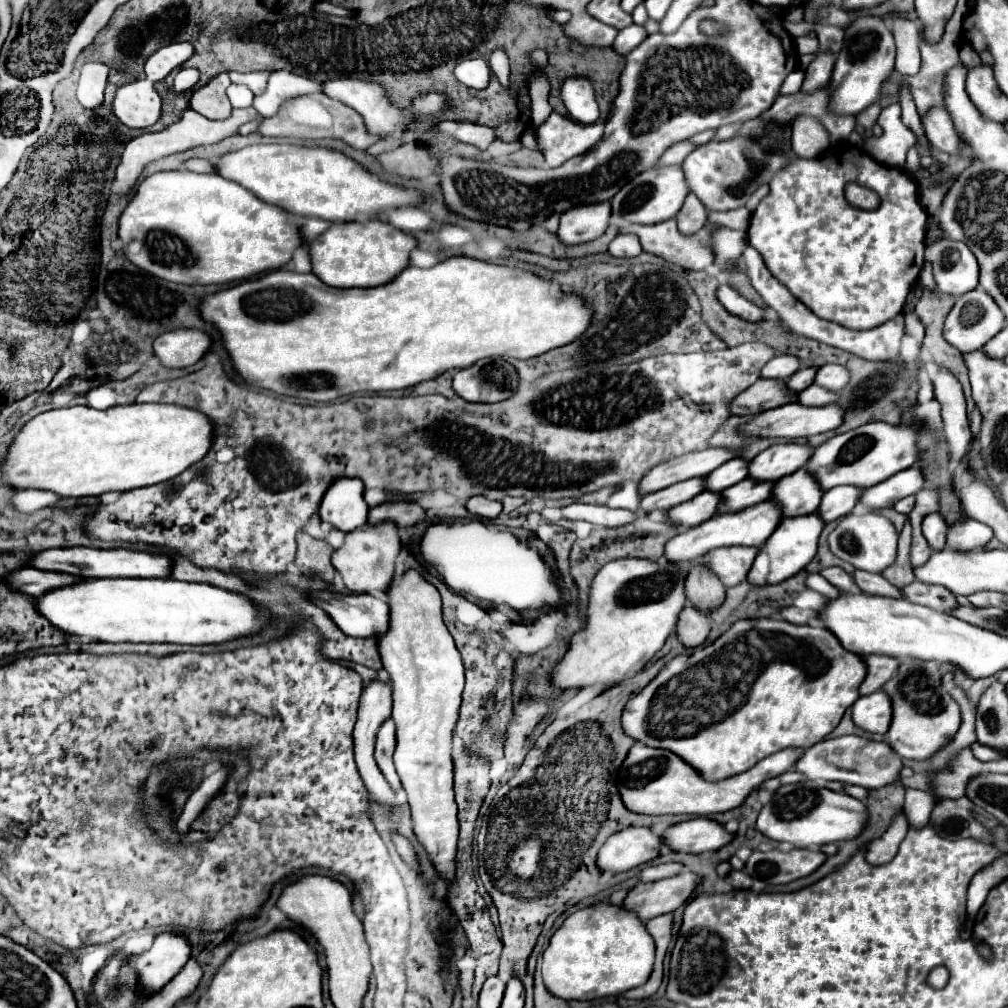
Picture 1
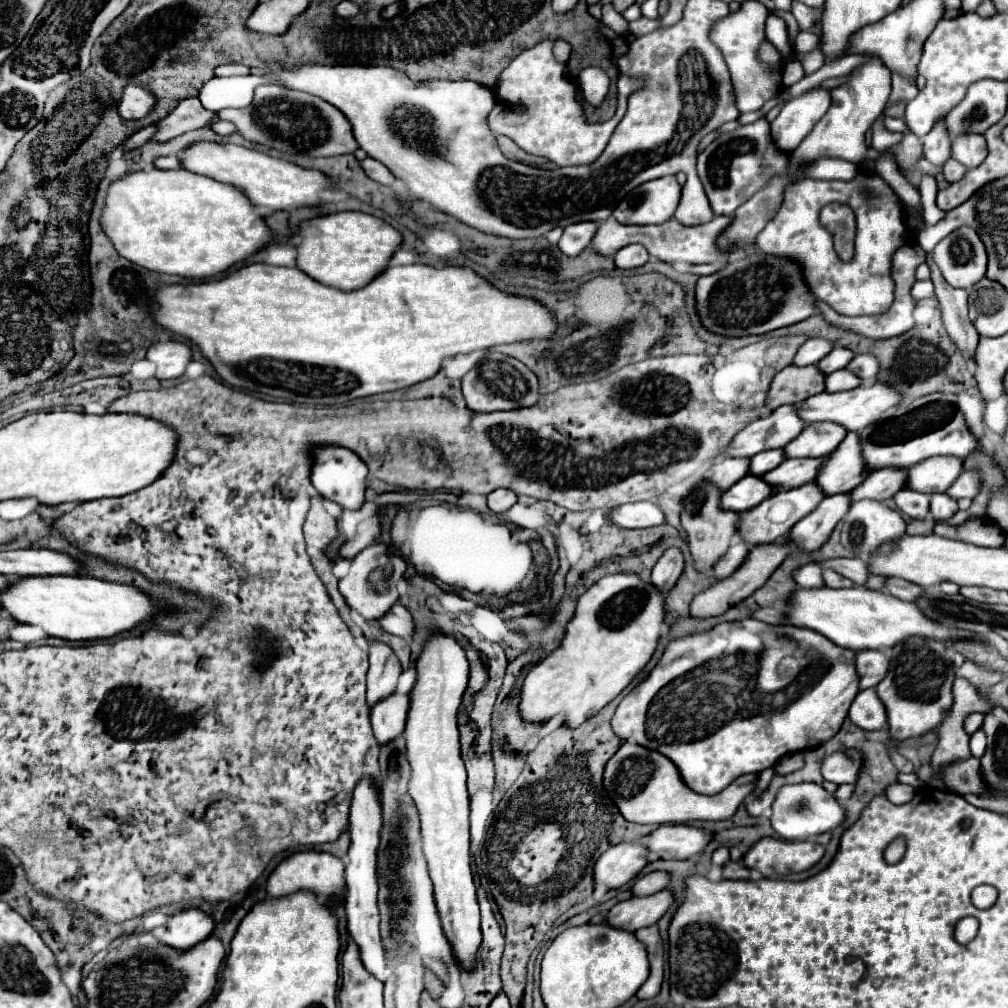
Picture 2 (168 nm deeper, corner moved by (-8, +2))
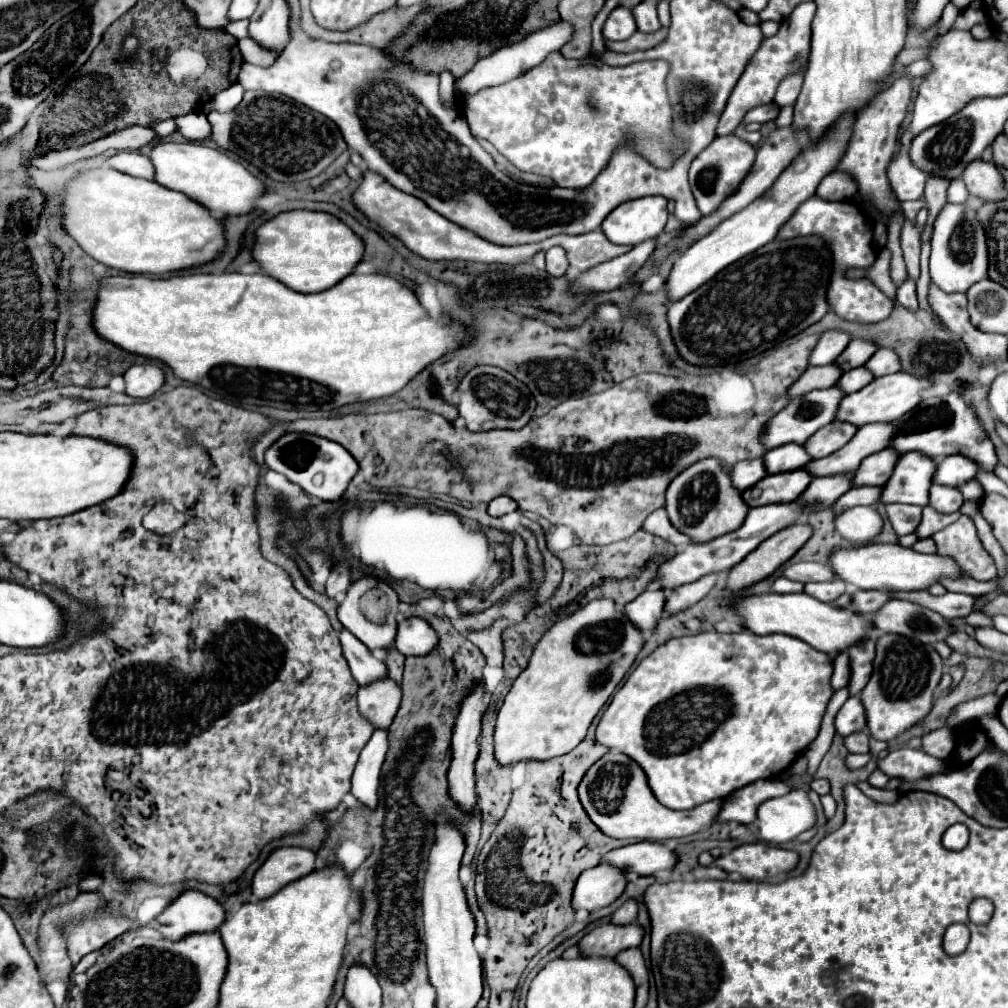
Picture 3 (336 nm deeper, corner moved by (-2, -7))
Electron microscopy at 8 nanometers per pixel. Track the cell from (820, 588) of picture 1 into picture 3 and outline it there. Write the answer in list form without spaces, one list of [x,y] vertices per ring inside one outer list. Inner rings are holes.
[[[784,576],[776,578],[772,584],[772,592],[778,592],[778,594],[790,594],[790,592],[802,592],[802,590],[804,590],[804,584],[788,580]]]

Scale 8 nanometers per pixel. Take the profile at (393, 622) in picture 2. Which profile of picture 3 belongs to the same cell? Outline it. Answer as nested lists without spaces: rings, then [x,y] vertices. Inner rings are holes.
[[[412,616],[398,622],[396,648],[404,656],[424,656],[426,652],[432,652],[436,644],[438,644],[438,634],[424,618]]]

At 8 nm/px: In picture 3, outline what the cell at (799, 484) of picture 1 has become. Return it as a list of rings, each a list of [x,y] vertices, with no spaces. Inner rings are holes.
[[[892,448],[880,450],[866,460],[862,460],[860,468],[854,472],[854,486],[862,484],[874,484],[874,486],[884,486],[888,482],[888,476],[892,474],[892,468],[896,466],[896,452]]]

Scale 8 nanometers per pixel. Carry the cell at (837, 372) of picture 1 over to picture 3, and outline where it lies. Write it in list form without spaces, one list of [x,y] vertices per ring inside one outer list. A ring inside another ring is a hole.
[[[880,348],[868,362],[866,366],[874,372],[874,376],[884,376],[900,370],[900,356],[892,352],[890,348]]]

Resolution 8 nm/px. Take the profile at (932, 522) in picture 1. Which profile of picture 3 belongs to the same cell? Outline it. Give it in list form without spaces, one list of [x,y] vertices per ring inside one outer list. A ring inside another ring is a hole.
[[[932,484],[930,488],[930,506],[942,514],[956,512],[964,504],[964,498],[960,496],[958,488],[942,486],[942,484]]]

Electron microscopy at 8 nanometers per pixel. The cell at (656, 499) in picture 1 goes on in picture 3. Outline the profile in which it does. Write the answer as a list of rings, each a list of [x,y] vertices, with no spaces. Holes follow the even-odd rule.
[[[756,458],[756,460],[744,460],[744,462],[738,462],[732,470],[730,470],[730,476],[732,476],[732,482],[738,490],[746,490],[750,488],[752,484],[756,484],[758,480],[762,480],[764,476],[768,476],[766,468],[764,468],[764,460],[762,458]]]

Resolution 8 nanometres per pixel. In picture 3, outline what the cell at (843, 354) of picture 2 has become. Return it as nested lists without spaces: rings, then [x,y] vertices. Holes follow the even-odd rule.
[[[852,340],[852,344],[848,344],[848,348],[838,356],[836,364],[848,372],[852,368],[858,368],[862,364],[866,364],[872,354],[876,352],[876,346],[874,344],[868,344],[868,340]]]

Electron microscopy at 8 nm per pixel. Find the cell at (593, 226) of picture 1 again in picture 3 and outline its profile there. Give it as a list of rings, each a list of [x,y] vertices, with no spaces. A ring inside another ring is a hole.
[[[550,248],[546,252],[546,272],[550,276],[564,276],[568,270],[566,252],[562,248]]]

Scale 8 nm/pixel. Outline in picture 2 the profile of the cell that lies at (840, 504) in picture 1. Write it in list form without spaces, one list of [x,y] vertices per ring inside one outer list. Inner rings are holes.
[[[882,469],[882,471],[872,471],[858,487],[854,487],[848,495],[850,501],[862,501],[862,499],[874,499],[874,501],[886,501],[892,497],[896,491],[902,489],[906,481],[906,471],[896,471],[896,469]]]

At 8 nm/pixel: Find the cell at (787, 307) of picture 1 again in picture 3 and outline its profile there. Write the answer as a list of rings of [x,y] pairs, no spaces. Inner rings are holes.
[[[882,248],[878,252],[878,258],[874,262],[874,266],[870,270],[860,270],[860,276],[868,276],[872,278],[872,282],[888,296],[888,298],[896,298],[896,286],[892,284],[892,278],[890,278],[890,250],[888,248]]]

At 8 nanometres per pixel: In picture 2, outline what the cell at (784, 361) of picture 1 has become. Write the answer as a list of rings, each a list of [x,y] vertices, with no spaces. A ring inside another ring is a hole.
[[[808,339],[798,353],[794,355],[796,367],[806,367],[806,365],[816,365],[822,357],[826,357],[832,351],[832,343],[826,339]]]

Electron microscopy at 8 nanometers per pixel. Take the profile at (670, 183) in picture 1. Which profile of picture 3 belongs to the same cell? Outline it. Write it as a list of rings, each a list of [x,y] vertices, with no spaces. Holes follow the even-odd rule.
[[[644,196],[614,208],[602,222],[602,232],[612,244],[636,246],[656,238],[668,220],[666,200],[662,196]]]

